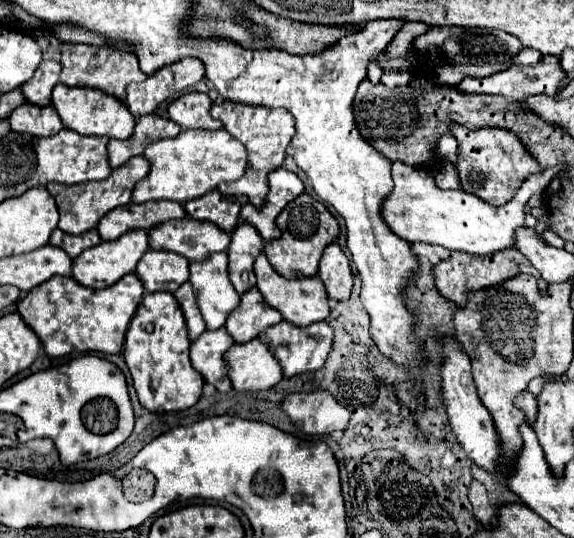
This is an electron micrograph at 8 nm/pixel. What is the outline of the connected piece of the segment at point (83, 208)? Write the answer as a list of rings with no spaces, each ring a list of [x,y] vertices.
[[[138,155],[138,157],[132,157],[130,161],[126,161],[122,167],[114,169],[110,173],[110,177],[102,179],[102,181],[86,181],[86,183],[76,183],[76,185],[64,185],[64,183],[48,183],[46,189],[50,191],[50,195],[56,199],[58,203],[58,211],[60,211],[60,223],[58,227],[66,233],[72,233],[72,235],[80,235],[88,229],[94,229],[100,219],[120,207],[120,205],[128,205],[130,199],[132,199],[132,191],[134,191],[134,185],[144,179],[150,171],[150,163],[144,155]]]

